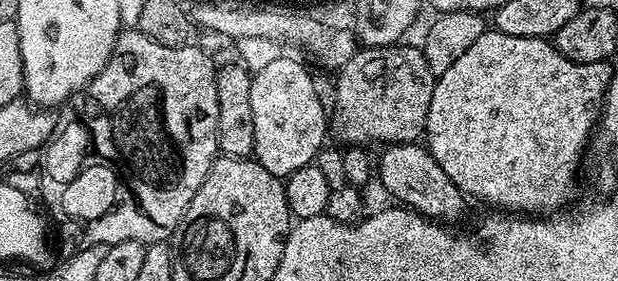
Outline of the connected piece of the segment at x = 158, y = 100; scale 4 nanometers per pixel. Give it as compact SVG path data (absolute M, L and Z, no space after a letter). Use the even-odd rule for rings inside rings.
M139 29L121 30L112 55L106 65L89 81L87 87L68 98L63 104L56 120L56 134L47 144L48 156L43 156L42 162L52 178L52 191L60 196L62 213L66 217L69 228L80 227L79 234L87 243L102 243L111 245L122 241L138 241L142 244L163 243L171 240L176 234L182 217L194 201L194 193L206 181L206 173L210 173L213 161L218 157L218 85L216 84L217 64L213 56L202 46L167 47L158 45L158 41L150 41Z

